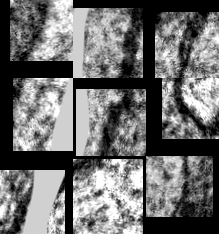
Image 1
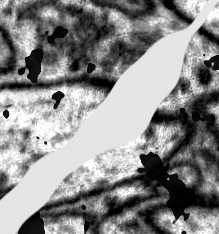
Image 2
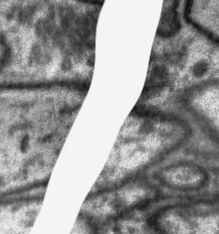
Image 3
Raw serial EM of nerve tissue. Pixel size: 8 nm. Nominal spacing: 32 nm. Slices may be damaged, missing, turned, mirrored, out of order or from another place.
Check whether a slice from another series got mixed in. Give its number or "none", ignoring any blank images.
1

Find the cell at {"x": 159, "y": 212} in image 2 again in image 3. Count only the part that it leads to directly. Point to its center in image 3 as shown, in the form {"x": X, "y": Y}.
{"x": 205, "y": 226}

